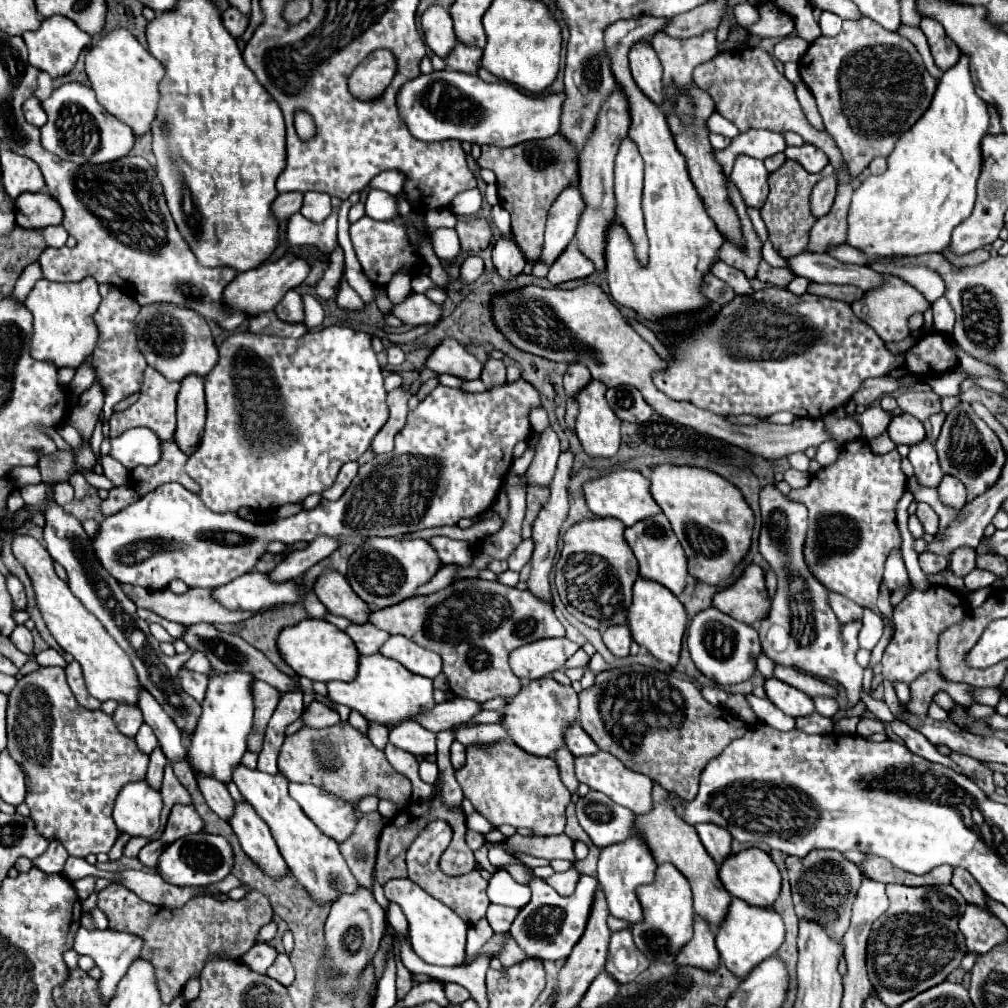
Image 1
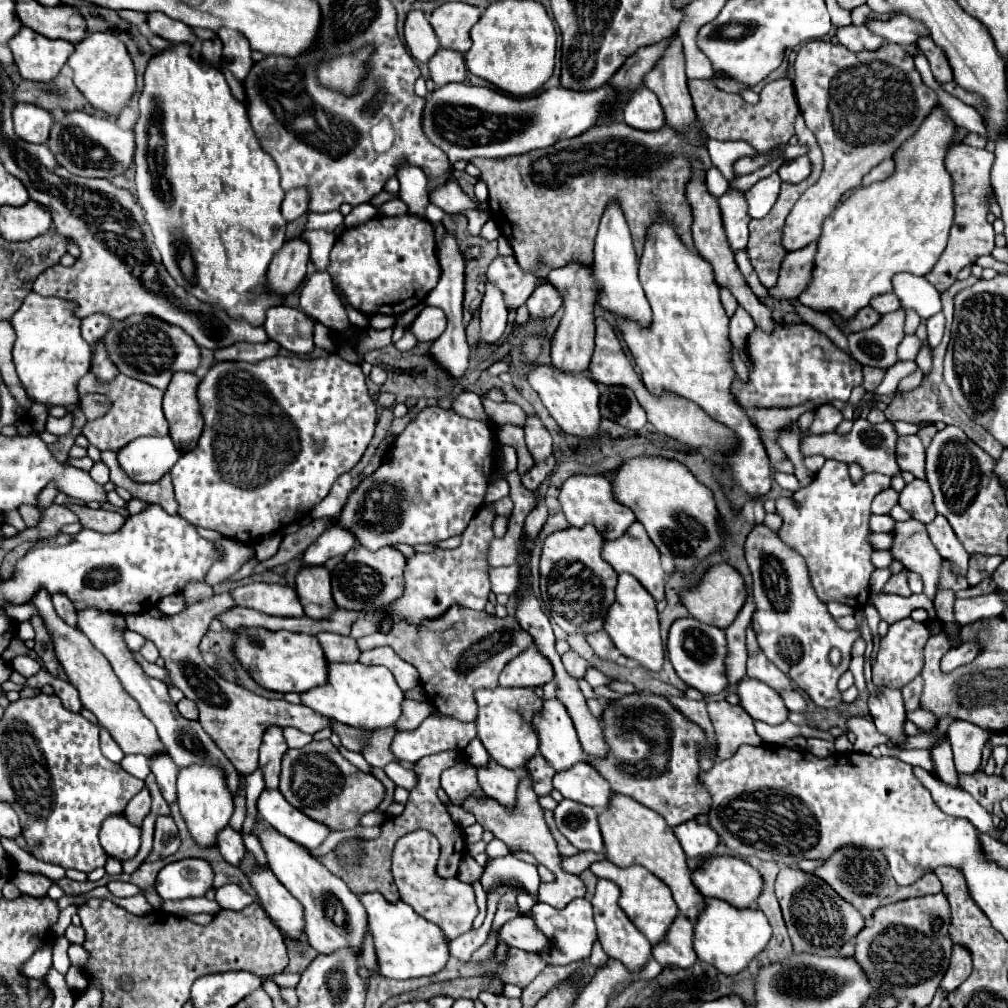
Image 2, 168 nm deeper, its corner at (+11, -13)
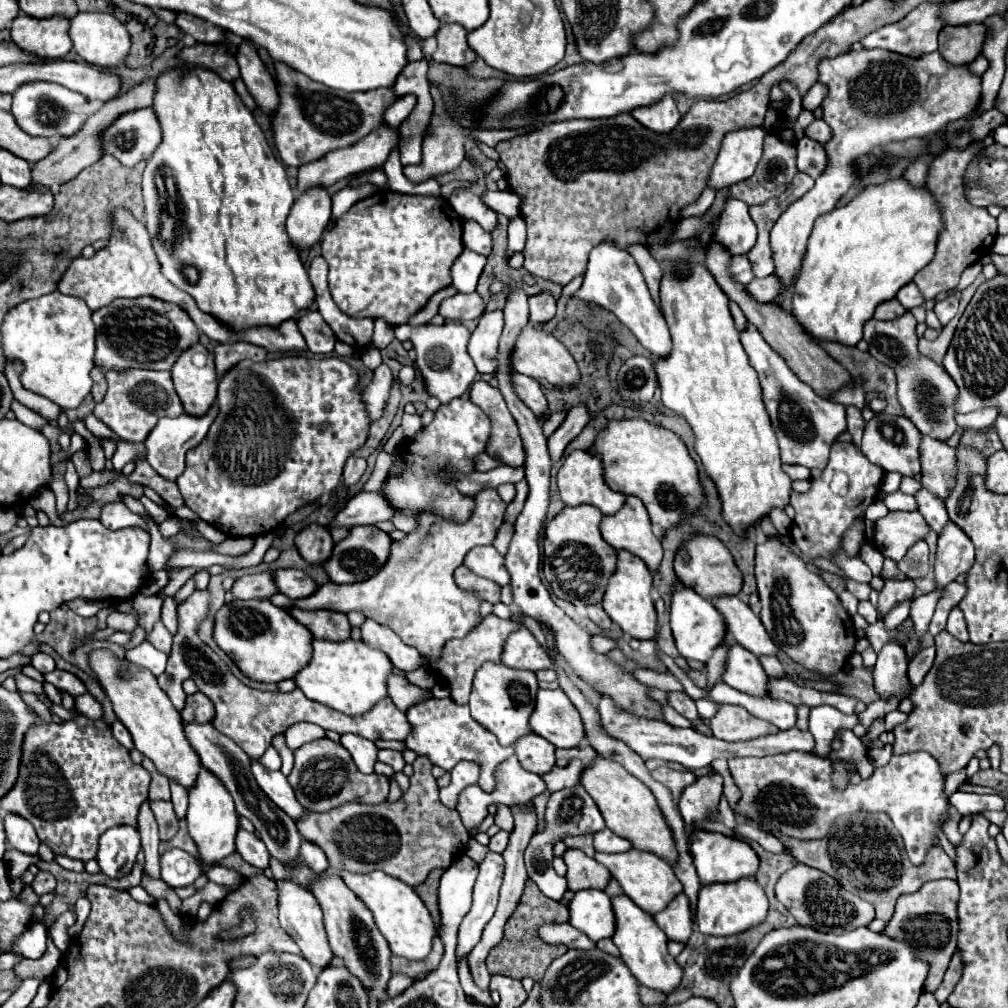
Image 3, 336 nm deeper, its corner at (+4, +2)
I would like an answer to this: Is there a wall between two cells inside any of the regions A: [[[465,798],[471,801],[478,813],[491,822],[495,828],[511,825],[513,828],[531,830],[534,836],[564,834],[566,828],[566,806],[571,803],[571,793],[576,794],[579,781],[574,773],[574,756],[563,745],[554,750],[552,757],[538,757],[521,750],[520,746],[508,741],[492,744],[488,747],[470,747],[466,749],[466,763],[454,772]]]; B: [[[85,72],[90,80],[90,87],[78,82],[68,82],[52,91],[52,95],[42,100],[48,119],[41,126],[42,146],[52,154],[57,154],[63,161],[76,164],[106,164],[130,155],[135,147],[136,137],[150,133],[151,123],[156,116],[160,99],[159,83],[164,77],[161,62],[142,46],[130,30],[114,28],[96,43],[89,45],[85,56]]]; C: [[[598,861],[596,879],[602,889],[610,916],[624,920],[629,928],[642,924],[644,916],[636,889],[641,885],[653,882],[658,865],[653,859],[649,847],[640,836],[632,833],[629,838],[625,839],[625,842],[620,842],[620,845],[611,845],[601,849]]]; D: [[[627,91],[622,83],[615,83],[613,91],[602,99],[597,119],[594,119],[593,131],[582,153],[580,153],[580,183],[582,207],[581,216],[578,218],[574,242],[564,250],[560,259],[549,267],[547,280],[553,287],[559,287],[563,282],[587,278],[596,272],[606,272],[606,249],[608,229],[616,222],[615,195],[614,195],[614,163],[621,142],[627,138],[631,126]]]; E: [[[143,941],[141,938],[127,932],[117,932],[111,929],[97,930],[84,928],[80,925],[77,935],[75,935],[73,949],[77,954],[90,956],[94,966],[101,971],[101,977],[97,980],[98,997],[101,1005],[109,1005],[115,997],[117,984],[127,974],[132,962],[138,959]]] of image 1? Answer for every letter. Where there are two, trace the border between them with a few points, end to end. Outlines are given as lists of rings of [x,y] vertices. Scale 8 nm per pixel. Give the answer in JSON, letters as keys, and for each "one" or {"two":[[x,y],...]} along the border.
{"A":{"two":[[553,756],[560,781],[570,793]]},"B":{"two":[[90,87],[95,94],[95,98],[110,113],[126,123],[135,137]]},"C":"one","D":{"two":[[574,240],[576,247],[591,262],[594,269]]},"E":"one"}

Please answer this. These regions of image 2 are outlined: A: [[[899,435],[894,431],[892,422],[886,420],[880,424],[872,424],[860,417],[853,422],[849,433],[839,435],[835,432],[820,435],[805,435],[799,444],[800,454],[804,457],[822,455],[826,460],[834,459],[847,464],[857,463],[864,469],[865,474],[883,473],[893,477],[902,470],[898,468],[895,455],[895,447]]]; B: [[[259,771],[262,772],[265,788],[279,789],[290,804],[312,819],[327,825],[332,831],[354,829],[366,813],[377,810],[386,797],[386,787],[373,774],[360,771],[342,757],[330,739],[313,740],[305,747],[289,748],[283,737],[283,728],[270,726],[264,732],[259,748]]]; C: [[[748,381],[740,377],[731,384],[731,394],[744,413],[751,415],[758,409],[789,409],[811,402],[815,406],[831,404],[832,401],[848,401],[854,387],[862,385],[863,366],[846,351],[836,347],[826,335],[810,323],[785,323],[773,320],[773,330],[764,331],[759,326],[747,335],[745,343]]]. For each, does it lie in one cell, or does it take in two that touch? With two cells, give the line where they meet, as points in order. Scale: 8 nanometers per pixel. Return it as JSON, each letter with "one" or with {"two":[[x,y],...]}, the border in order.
{"A":"one","B":{"two":[[289,748],[281,757],[278,775],[279,788]]},"C":"one"}

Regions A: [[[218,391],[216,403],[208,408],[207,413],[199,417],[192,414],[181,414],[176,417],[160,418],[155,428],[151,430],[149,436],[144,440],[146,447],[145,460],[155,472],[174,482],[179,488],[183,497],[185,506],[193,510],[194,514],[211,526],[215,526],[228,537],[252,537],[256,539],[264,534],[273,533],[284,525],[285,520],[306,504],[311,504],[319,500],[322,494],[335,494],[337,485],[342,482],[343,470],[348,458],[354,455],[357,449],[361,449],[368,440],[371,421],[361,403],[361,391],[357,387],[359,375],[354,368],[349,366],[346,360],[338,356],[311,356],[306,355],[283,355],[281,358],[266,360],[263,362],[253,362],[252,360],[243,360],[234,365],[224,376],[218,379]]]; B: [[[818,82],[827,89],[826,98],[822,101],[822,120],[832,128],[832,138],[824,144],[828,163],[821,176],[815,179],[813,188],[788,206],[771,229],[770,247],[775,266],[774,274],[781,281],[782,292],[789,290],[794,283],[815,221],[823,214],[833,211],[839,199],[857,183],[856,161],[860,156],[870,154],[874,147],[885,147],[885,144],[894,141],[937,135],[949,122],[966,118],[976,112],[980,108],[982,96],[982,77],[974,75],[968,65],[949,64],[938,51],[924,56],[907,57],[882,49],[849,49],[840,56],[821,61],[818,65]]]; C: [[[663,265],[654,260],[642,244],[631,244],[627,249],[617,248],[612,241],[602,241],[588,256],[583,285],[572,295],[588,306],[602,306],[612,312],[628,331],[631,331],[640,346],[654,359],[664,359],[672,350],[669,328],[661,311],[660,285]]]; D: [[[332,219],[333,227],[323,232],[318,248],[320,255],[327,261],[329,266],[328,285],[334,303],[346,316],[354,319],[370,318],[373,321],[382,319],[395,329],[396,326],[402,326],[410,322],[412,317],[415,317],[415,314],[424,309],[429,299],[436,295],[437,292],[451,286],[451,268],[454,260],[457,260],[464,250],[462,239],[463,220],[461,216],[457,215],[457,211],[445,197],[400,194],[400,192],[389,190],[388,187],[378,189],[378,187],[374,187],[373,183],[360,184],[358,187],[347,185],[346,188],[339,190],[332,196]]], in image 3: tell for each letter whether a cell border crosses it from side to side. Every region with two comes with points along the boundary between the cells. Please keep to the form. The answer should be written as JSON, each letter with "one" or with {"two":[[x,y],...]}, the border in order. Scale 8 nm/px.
{"A":{"two":[[216,403],[217,415],[206,435],[185,456],[184,468],[175,480],[176,482]]},"B":"one","C":{"two":[[627,248],[628,253],[642,274],[652,301],[660,310]]},"D":{"two":[[377,188],[373,193],[363,199],[359,199],[347,211],[333,220]]}}

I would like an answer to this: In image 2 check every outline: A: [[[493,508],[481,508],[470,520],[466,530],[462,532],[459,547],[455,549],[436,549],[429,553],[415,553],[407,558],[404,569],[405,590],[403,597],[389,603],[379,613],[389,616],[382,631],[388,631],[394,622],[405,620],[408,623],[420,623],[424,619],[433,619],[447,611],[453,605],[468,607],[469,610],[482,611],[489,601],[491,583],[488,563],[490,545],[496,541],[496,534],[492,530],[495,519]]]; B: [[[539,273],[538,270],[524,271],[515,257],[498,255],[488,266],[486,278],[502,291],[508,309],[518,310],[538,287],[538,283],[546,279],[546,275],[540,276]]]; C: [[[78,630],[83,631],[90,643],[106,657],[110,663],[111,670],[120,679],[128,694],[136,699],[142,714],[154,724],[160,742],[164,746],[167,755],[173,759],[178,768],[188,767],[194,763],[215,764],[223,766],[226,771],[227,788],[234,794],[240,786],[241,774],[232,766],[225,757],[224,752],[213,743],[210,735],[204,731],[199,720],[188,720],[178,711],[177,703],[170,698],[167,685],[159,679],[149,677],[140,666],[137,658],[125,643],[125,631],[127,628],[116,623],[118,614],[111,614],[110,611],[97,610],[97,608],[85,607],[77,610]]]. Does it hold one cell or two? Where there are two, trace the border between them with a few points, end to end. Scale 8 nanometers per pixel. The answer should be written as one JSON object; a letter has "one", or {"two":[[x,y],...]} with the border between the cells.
{"A":"one","B":"one","C":"one"}

